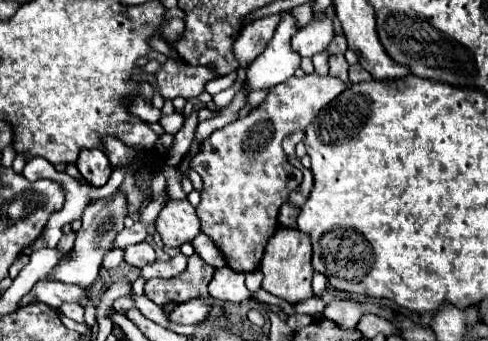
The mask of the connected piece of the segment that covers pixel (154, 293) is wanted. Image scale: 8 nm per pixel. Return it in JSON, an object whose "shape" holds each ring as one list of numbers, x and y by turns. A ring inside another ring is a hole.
{"shape":[[197,253,189,257,187,269,171,279,149,279,145,283,145,295,153,303,167,303,167,301,189,301,195,297,208,297,208,285,215,273,215,267,205,263]]}

